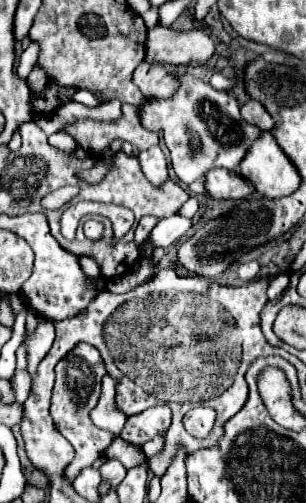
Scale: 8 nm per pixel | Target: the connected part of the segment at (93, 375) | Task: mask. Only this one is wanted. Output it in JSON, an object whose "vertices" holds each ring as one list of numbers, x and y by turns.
{"vertices":[[77,343,67,353,67,357,63,357,57,363,55,373,57,373,57,381,55,381,53,395,51,395,51,417,53,417,59,433,65,431,63,435,75,447,75,459,71,461,71,465,65,471,65,475,69,479,75,479,79,475,79,471,85,467,91,467,115,439,113,433,95,427,93,421,89,419,89,411,97,405,99,395,101,395,101,377,105,375,105,365,95,347,91,347,87,343]]}

